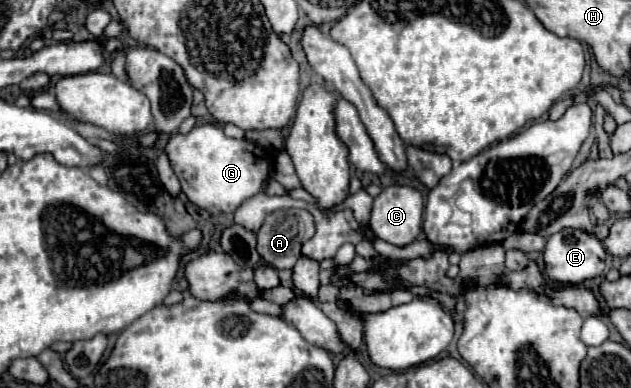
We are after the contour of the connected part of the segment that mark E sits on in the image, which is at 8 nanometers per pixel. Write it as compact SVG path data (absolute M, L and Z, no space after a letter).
M566 228L548 238L546 248L544 248L544 272L550 280L560 282L560 284L582 284L602 274L604 258L606 258L604 246L596 236L582 230Z

